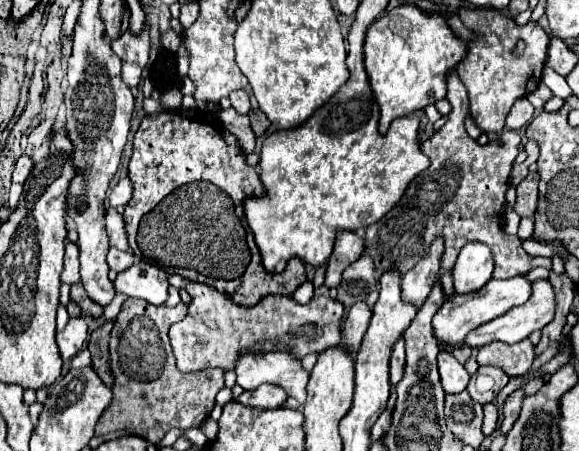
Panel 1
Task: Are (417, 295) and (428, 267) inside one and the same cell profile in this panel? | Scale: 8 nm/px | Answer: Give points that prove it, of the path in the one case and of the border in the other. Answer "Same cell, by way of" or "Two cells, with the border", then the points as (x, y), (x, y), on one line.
Same cell, by way of (419, 281)

